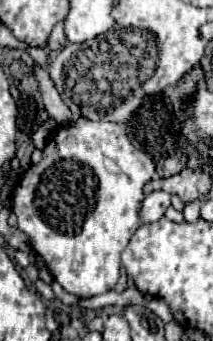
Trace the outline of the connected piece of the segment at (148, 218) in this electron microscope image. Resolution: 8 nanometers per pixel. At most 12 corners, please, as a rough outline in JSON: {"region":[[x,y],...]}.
{"region":[[151,192],[141,204],[141,222],[157,222],[171,206],[167,192]]}

